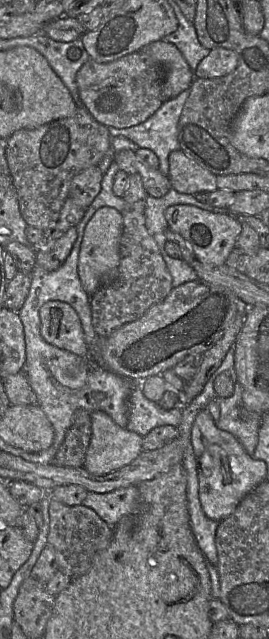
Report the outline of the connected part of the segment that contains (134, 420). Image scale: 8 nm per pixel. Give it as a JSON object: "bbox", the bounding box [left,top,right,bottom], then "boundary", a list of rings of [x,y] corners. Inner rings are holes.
{"bbox":[125,385,181,437],"boundary":[[[140,385],[132,388],[128,407],[129,418],[125,428],[142,437],[156,427],[168,425],[178,428],[181,423],[181,406],[163,409],[159,403],[152,402],[143,395]]]}

